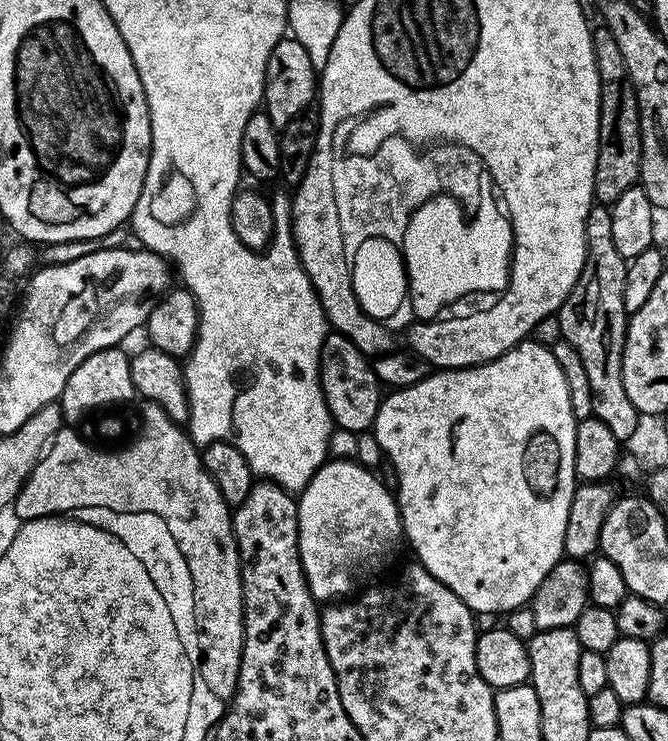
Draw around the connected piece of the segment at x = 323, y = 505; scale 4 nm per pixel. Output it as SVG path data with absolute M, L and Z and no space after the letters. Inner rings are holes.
M352 458L329 459L298 496L298 550L308 589L318 602L336 602L353 595L352 580L372 564L372 556L392 552L402 544L400 505L393 493L371 472Z

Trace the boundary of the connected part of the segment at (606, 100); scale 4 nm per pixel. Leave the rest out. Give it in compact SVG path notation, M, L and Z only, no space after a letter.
M600 26L593 31L592 45L596 55L596 69L600 75L600 145L594 174L595 203L610 206L626 194L626 190L637 187L642 162L642 134L640 133L640 111L636 91L628 77L626 62L622 62L622 50L614 42L614 34Z

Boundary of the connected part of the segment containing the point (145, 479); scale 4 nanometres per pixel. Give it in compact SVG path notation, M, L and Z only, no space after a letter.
M145 403L143 407L140 437L129 448L123 448L121 452L103 452L97 448L91 448L80 437L79 431L75 427L61 427L60 433L54 437L44 455L34 466L34 470L28 476L28 481L20 487L20 492L17 494L20 498L19 512L24 516L39 516L41 513L52 511L80 512L80 516L84 516L84 520L100 520L104 518L107 512L121 512L124 508L137 508L137 510L156 508L156 512L160 512L160 516L164 516L164 520L168 520L168 528L172 528L172 532L176 532L176 540L180 540L180 548L184 548L184 552L188 552L188 560L192 560L192 572L196 572L196 596L200 596L200 624L204 624L204 676L207 677L208 684L216 689L216 694L231 698L236 692L236 683L238 682L240 663L242 662L242 646L244 645L244 587L242 586L242 574L240 573L240 555L232 529L232 512L228 503L222 498L214 478L210 478L210 474L205 470L201 453L198 451L197 445L192 443L191 435L181 425L170 419L166 410L162 410L162 406Z

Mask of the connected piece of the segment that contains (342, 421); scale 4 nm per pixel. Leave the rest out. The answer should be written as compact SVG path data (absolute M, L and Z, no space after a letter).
M329 331L324 338L320 351L320 385L337 429L363 434L375 425L382 399L380 379L376 376L373 361L341 332Z

